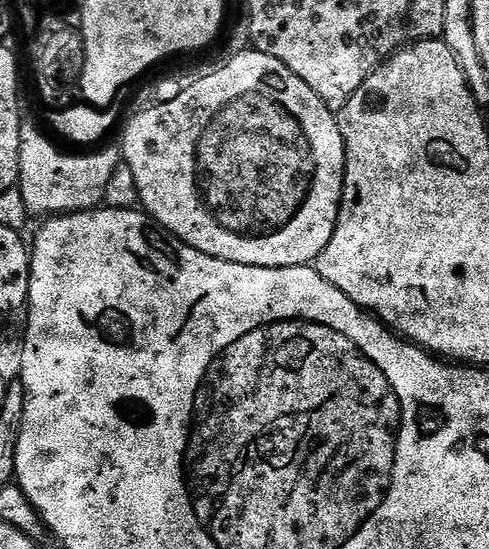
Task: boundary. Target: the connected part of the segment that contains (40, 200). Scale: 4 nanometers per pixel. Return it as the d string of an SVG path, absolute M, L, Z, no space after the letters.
M29 122L20 128L19 178L17 187L22 192L30 215L60 216L96 209L114 174L124 163L124 150L113 144L97 154L71 156L59 150L41 131Z

